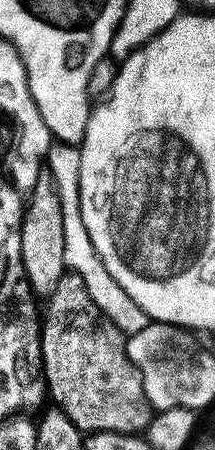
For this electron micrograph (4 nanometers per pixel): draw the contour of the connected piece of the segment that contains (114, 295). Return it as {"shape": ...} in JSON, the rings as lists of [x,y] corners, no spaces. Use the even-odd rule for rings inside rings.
{"shape":[[[48,159],[45,168],[51,181],[55,183],[55,193],[61,204],[61,218],[65,228],[64,265],[79,275],[81,282],[85,284],[85,290],[89,290],[89,298],[93,298],[93,302],[97,302],[97,306],[111,319],[113,326],[117,326],[123,331],[124,336],[132,336],[137,334],[137,330],[145,330],[145,326],[149,323],[145,310],[141,310],[141,306],[137,306],[137,302],[133,302],[133,298],[129,298],[129,294],[125,294],[125,290],[121,290],[121,286],[117,286],[113,274],[109,274],[109,270],[105,270],[105,262],[101,262],[93,242],[89,242],[89,230],[85,230],[85,222],[81,222],[78,159]]]}

